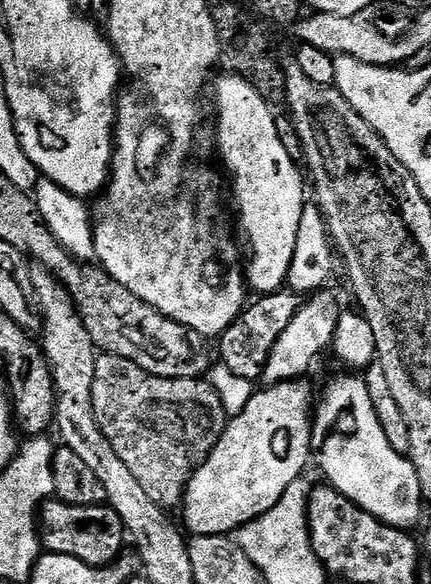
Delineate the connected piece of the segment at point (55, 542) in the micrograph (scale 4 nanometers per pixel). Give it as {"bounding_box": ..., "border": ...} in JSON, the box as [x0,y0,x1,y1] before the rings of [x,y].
{"bounding_box":[39,498,127,568],"border":[[[50,498],[39,509],[39,539],[42,549],[55,556],[79,558],[96,568],[104,568],[122,555],[127,533],[119,514],[108,503],[95,506],[71,506]]]}

